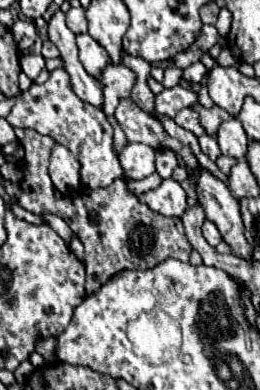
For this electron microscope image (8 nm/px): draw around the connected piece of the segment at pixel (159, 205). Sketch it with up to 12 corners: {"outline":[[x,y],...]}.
{"outline":[[173,178],[139,200],[163,216],[181,216],[185,190]]}

